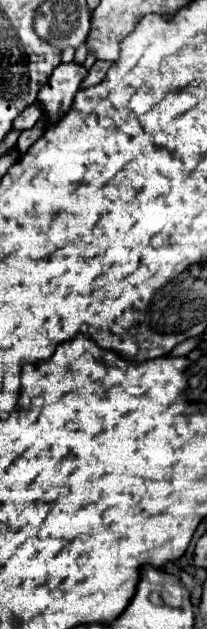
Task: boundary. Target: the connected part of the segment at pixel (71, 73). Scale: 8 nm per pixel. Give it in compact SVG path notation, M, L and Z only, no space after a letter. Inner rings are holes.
M76 61L60 63L52 71L48 85L44 85L44 89L38 93L38 101L44 105L44 115L48 117L48 127L54 125L70 109L74 95L86 75L88 69Z

